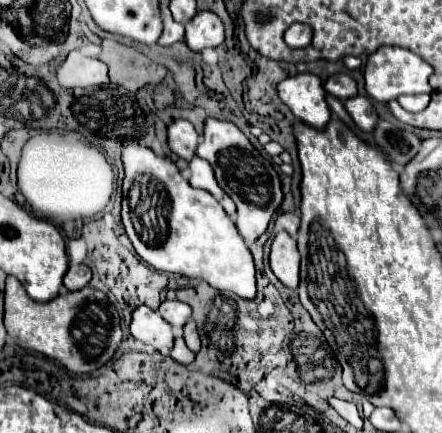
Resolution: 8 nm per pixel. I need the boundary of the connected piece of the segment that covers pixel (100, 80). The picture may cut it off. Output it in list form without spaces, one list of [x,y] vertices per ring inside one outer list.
[[[71,51],[67,55],[67,59],[57,67],[55,75],[59,85],[65,89],[103,87],[109,83],[107,65],[99,59],[85,57],[83,53],[77,53],[77,51]]]

